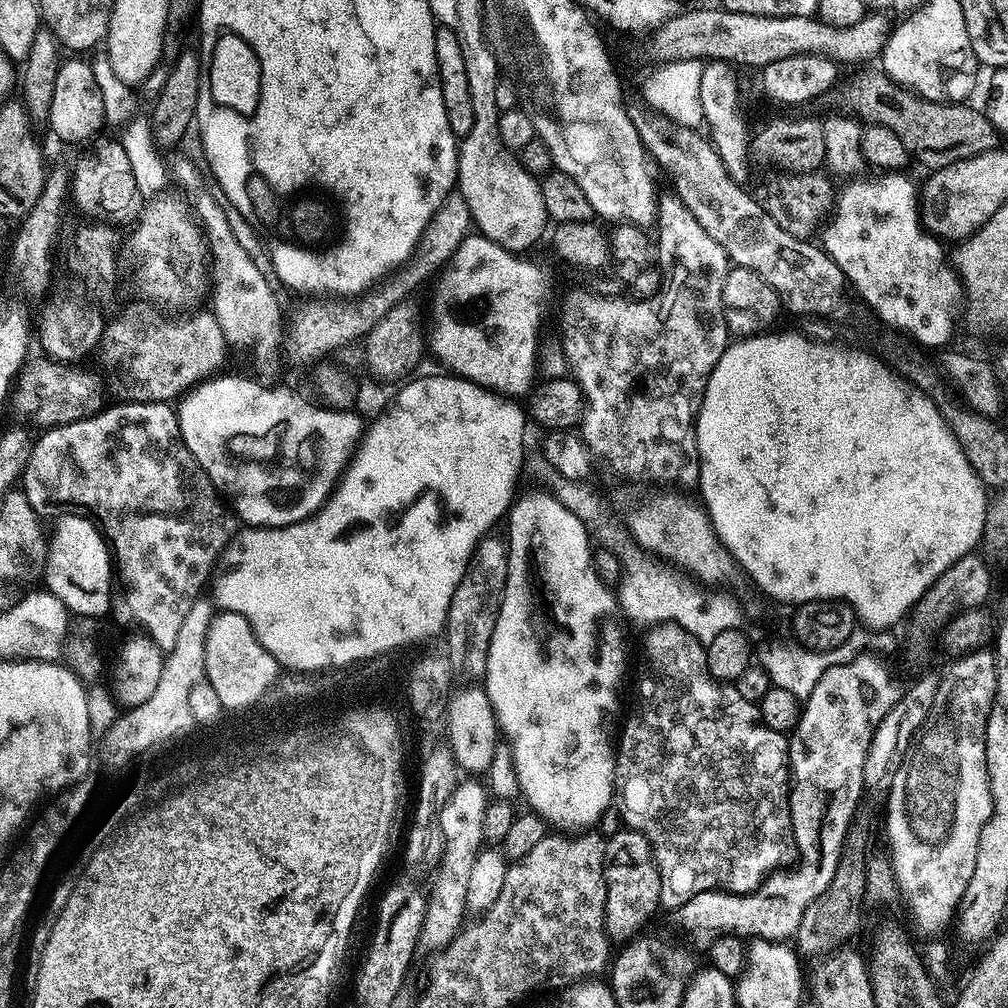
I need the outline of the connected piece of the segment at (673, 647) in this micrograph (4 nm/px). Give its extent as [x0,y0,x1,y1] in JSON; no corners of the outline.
[616,622,798,910]

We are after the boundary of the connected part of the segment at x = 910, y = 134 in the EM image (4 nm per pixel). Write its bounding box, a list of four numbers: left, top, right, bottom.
[840,70,1002,170]

